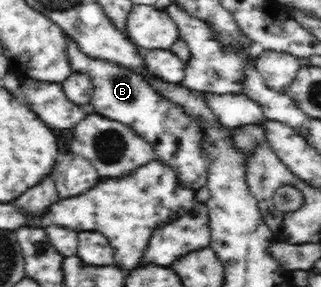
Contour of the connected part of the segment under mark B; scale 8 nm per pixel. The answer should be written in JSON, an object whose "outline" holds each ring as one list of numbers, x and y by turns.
{"outline":[[72,37,68,38,68,53,72,73,87,74,91,78,93,91,89,104,94,106,94,113,125,123,153,143,157,159,176,170,177,177,186,186,195,191,205,186,211,166,201,147,203,128,197,120,186,115,176,102,160,96,144,76,113,62,94,59,79,52]]}

